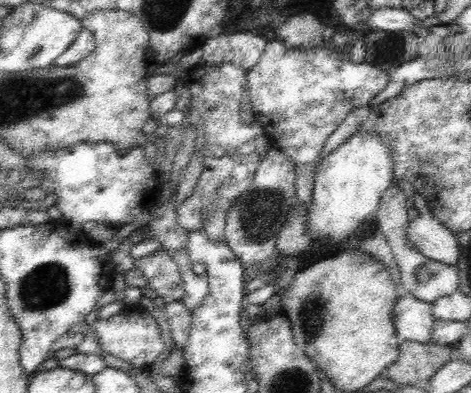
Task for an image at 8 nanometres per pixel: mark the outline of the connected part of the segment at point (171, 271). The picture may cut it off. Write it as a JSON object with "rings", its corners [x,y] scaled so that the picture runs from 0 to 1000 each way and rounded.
{"rings":[[[348,634],[331,636],[306,656],[285,656],[282,677],[306,695],[312,733],[327,738],[352,771],[369,771],[391,758],[389,712],[378,669]]]}

